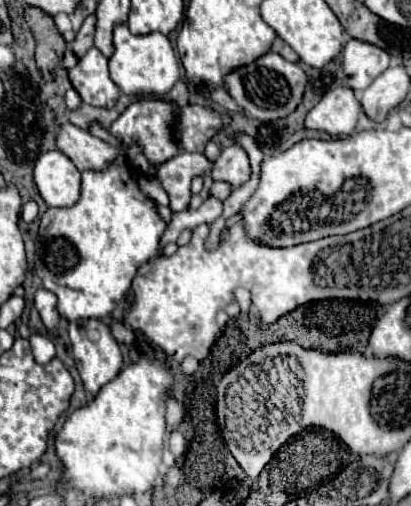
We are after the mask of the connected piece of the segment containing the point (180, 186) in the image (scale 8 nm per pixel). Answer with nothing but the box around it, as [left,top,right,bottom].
[157,151,213,211]

